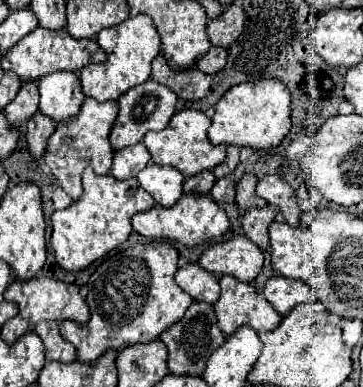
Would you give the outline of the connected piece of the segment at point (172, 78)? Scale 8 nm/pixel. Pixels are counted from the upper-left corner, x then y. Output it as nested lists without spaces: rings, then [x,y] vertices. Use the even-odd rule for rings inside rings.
[[[158,56],[152,62],[152,76],[154,82],[168,86],[170,90],[174,90],[178,94],[178,98],[182,100],[200,100],[206,96],[206,92],[210,90],[210,82],[212,76],[192,68],[192,70],[170,70],[166,60],[162,56]]]

